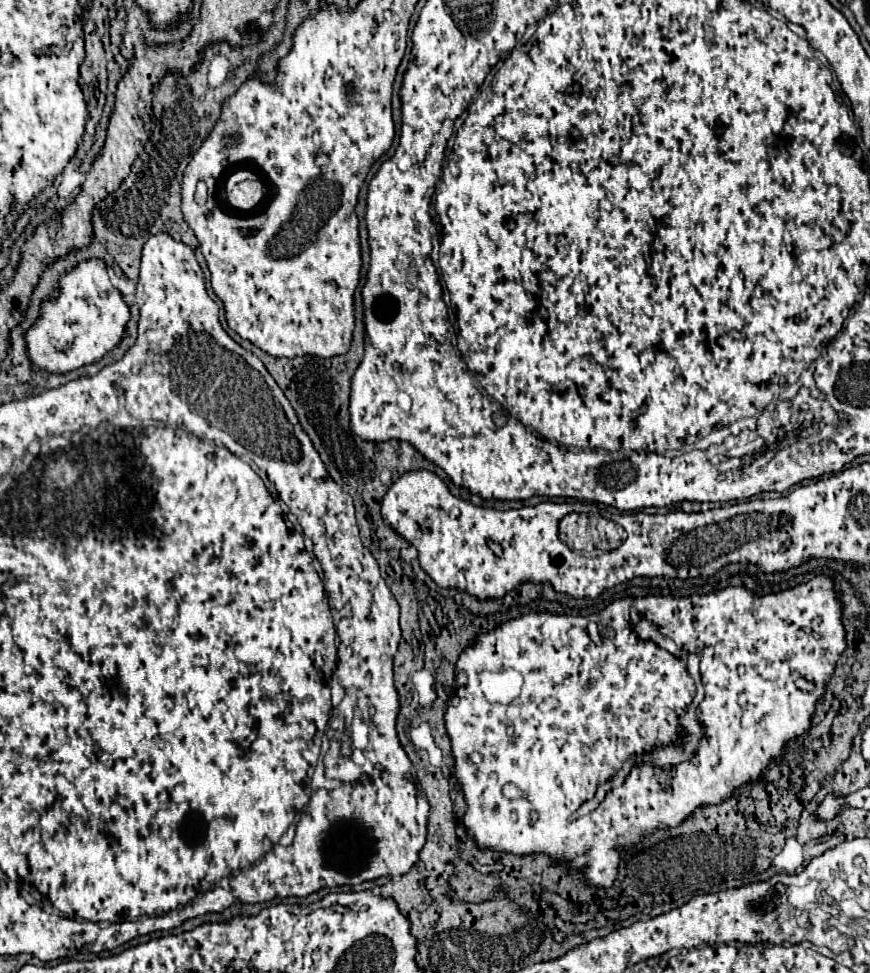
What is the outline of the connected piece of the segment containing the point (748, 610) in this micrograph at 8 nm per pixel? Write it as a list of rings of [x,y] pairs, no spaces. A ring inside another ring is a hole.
[[[819,576],[819,578],[815,578],[815,580],[809,580],[809,582],[805,582],[805,584],[801,584],[801,586],[795,586],[795,588],[789,588],[789,590],[783,590],[783,591],[781,591],[781,592],[779,592],[779,594],[771,594],[771,596],[757,596],[757,595],[755,595],[755,594],[753,594],[753,593],[752,593],[752,592],[749,592],[749,590],[747,590],[747,589],[746,589],[746,588],[745,588],[745,587],[744,587],[744,586],[735,586],[735,588],[733,588],[733,586],[729,586],[729,587],[727,587],[727,588],[725,588],[725,589],[723,589],[723,590],[721,590],[721,592],[713,592],[713,593],[710,593],[710,594],[707,594],[707,596],[697,596],[697,594],[694,594],[694,595],[692,595],[692,596],[688,596],[688,597],[683,597],[683,598],[674,598],[674,597],[672,597],[672,596],[667,596],[667,597],[666,597],[666,598],[661,598],[661,596],[645,596],[645,598],[637,598],[637,600],[633,600],[633,608],[635,608],[635,610],[637,610],[637,612],[639,612],[639,614],[641,614],[641,616],[643,616],[643,618],[645,618],[645,619],[642,619],[642,620],[641,620],[641,621],[640,621],[640,622],[639,622],[639,623],[637,623],[637,624],[635,624],[635,625],[634,625],[634,631],[635,631],[635,633],[636,633],[636,634],[637,634],[637,636],[638,636],[638,637],[639,637],[639,638],[641,638],[641,639],[643,639],[643,640],[651,640],[651,641],[652,641],[652,642],[643,642],[643,640],[639,640],[639,638],[637,638],[637,636],[635,636],[635,634],[633,634],[633,630],[631,630],[631,622],[629,622],[629,618],[627,618],[627,616],[629,616],[629,606],[625,606],[625,604],[627,604],[627,602],[623,602],[623,600],[619,600],[619,602],[613,602],[613,604],[611,604],[611,606],[607,606],[607,610],[605,610],[605,620],[603,620],[603,622],[601,622],[601,624],[603,624],[603,626],[609,626],[609,624],[613,624],[613,628],[615,628],[615,638],[603,638],[603,642],[601,642],[601,646],[597,646],[597,644],[593,644],[593,640],[594,640],[594,633],[598,633],[598,631],[597,631],[597,630],[598,630],[598,629],[597,629],[597,628],[598,628],[598,625],[597,625],[597,623],[595,623],[595,622],[593,622],[593,621],[592,621],[592,622],[590,622],[590,623],[589,623],[589,618],[583,618],[583,616],[555,616],[555,614],[547,614],[547,612],[539,612],[539,614],[537,614],[537,612],[531,612],[531,614],[525,614],[525,616],[521,616],[521,618],[517,618],[517,620],[511,620],[511,622],[505,622],[505,624],[503,624],[503,626],[497,626],[497,628],[495,628],[495,630],[491,630],[491,632],[487,632],[487,634],[481,634],[481,636],[479,636],[479,638],[477,638],[477,642],[475,642],[475,644],[473,644],[473,646],[469,646],[469,648],[467,648],[467,650],[465,650],[465,652],[463,652],[463,654],[461,654],[461,656],[459,656],[459,662],[457,662],[457,672],[465,672],[465,684],[463,684],[463,686],[459,686],[459,688],[457,688],[457,692],[455,692],[455,696],[451,696],[451,698],[449,698],[449,702],[447,702],[447,712],[445,712],[445,720],[447,720],[447,722],[449,722],[449,720],[451,720],[451,722],[453,722],[453,720],[459,720],[459,724],[455,724],[455,726],[457,726],[457,725],[458,725],[458,736],[457,736],[457,748],[458,748],[458,754],[455,754],[455,757],[454,757],[454,759],[455,759],[455,767],[456,767],[456,768],[455,768],[455,769],[454,769],[454,775],[455,775],[455,776],[456,776],[456,778],[457,778],[457,779],[458,779],[458,781],[459,781],[459,782],[461,782],[461,786],[463,786],[463,792],[465,792],[465,800],[467,800],[467,806],[469,806],[469,808],[467,808],[467,812],[465,812],[465,818],[463,818],[463,822],[465,822],[465,826],[467,826],[467,832],[469,832],[469,834],[471,834],[471,836],[473,836],[473,840],[475,840],[475,842],[477,842],[477,846],[481,846],[481,848],[491,848],[491,850],[499,850],[499,852],[511,852],[511,854],[521,854],[521,856],[525,856],[525,854],[533,854],[533,852],[545,852],[545,854],[549,854],[549,856],[551,856],[551,858],[555,858],[555,860],[563,860],[563,862],[565,862],[565,864],[567,864],[567,866],[569,866],[569,870],[581,870],[581,866],[583,866],[583,872],[585,872],[585,876],[587,876],[587,880],[589,880],[589,884],[593,884],[593,886],[595,886],[595,888],[607,888],[607,886],[611,886],[611,884],[613,884],[613,882],[615,882],[615,878],[617,878],[617,864],[619,864],[619,852],[621,852],[621,850],[623,850],[623,848],[631,848],[631,844],[635,844],[635,840],[637,840],[637,842],[639,842],[639,840],[641,840],[641,838],[643,838],[643,836],[647,836],[647,834],[651,834],[651,832],[653,832],[653,830],[655,830],[655,828],[667,828],[667,827],[675,827],[675,826],[677,826],[677,824],[680,824],[680,823],[681,823],[681,822],[682,822],[682,821],[683,821],[683,820],[685,820],[685,819],[686,819],[686,818],[688,818],[688,817],[689,817],[689,816],[691,816],[691,814],[692,814],[692,813],[693,813],[693,812],[694,812],[694,811],[695,811],[695,809],[696,809],[696,808],[697,808],[697,806],[701,806],[701,804],[719,804],[719,802],[723,802],[723,800],[727,800],[727,798],[729,798],[729,796],[731,796],[731,792],[733,792],[733,788],[739,788],[739,786],[741,786],[741,784],[743,784],[743,782],[753,782],[753,780],[757,780],[757,778],[759,778],[759,776],[761,776],[761,772],[763,772],[763,770],[765,770],[765,768],[767,768],[767,766],[769,766],[769,762],[771,762],[771,760],[773,760],[773,758],[777,758],[777,756],[779,756],[779,754],[781,754],[781,750],[783,750],[783,746],[785,746],[785,744],[787,744],[787,742],[789,742],[789,740],[791,740],[791,738],[797,738],[797,736],[799,736],[799,734],[803,734],[803,732],[805,732],[805,730],[807,730],[807,728],[809,728],[809,726],[811,726],[811,716],[813,716],[813,710],[815,710],[815,704],[817,704],[817,700],[821,700],[821,696],[823,696],[823,692],[825,692],[825,686],[827,686],[827,682],[829,682],[829,678],[831,678],[831,674],[833,674],[833,670],[835,670],[835,664],[837,664],[837,660],[839,660],[839,656],[841,656],[841,654],[843,654],[843,650],[845,650],[845,649],[846,649],[846,647],[847,647],[847,643],[846,643],[846,640],[845,640],[845,636],[846,636],[846,630],[845,630],[845,628],[843,628],[843,624],[841,624],[841,604],[839,604],[839,600],[837,600],[837,594],[835,594],[835,592],[833,592],[833,582],[831,582],[831,580],[829,580],[829,578],[827,578],[827,576]],[[674,642],[675,642],[675,644],[677,644],[677,646],[681,646],[681,648],[683,648],[683,650],[685,650],[685,652],[687,652],[687,654],[690,654],[690,655],[688,655],[688,662],[687,662],[687,658],[685,658],[685,656],[683,656],[683,658],[675,658],[675,656],[676,656],[676,657],[678,657],[678,654],[675,654],[675,653],[674,653]],[[509,668],[513,668],[513,670],[517,670],[517,672],[519,672],[519,674],[521,674],[521,676],[523,676],[523,688],[521,688],[521,694],[519,694],[519,696],[517,696],[517,700],[513,700],[513,702],[509,702],[509,704],[499,704],[499,702],[489,702],[489,700],[487,700],[487,698],[485,698],[485,694],[483,694],[483,690],[481,690],[481,672],[503,672],[503,670],[509,670]],[[547,698],[553,698],[553,700],[555,700],[555,702],[557,702],[557,706],[555,706],[555,708],[553,708],[553,706],[543,706],[543,702],[545,702],[545,700],[547,700]],[[687,706],[689,706],[689,707],[688,707],[688,710],[687,710],[687,712],[686,712],[686,714],[685,714],[685,715],[684,715],[684,716],[683,716],[683,717],[682,717],[682,718],[681,718],[681,719],[680,719],[680,723],[681,723],[681,725],[682,725],[682,726],[683,726],[683,727],[684,727],[684,730],[685,730],[685,731],[684,731],[684,732],[683,732],[683,733],[682,733],[682,734],[681,734],[681,736],[682,736],[682,737],[683,737],[683,738],[685,738],[685,739],[686,739],[686,742],[685,742],[685,743],[684,743],[684,744],[682,744],[682,745],[672,745],[672,746],[668,746],[668,747],[661,747],[661,744],[669,744],[669,742],[677,742],[677,732],[679,732],[679,724],[677,724],[677,716],[681,716],[681,714],[683,714],[683,710],[685,710],[685,708],[687,708]],[[685,760],[687,760],[687,766],[685,766],[685,768],[671,768],[671,767],[673,767],[673,766],[674,766],[674,765],[677,765],[677,764],[678,764],[678,763],[679,763],[679,762],[683,762],[683,761],[685,761]],[[507,782],[513,782],[513,784],[515,784],[515,786],[517,786],[517,788],[519,788],[519,790],[521,790],[521,798],[515,798],[515,800],[509,800],[509,798],[505,798],[505,796],[503,796],[503,792],[501,792],[501,788],[503,788],[503,786],[505,786],[505,784],[507,784]],[[561,808],[567,808],[567,810],[569,810],[569,812],[573,812],[573,810],[577,810],[577,808],[579,808],[579,809],[578,809],[578,810],[577,810],[577,811],[576,811],[576,812],[575,812],[575,813],[574,813],[574,814],[572,814],[572,815],[571,815],[571,820],[567,820],[567,818],[563,818],[563,816],[561,816],[561,814],[563,814],[563,812],[561,812]]]

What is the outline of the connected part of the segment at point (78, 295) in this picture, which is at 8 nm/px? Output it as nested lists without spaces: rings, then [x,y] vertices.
[[[87,260],[61,276],[61,288],[55,300],[43,302],[43,314],[27,332],[27,352],[35,366],[47,372],[69,372],[83,364],[97,362],[115,348],[129,322],[129,308],[121,292],[109,282],[103,260]]]

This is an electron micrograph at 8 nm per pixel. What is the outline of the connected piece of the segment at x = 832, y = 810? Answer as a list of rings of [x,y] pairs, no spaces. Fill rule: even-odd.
[[[825,798],[817,808],[815,808],[815,816],[819,818],[819,820],[833,820],[833,818],[837,818],[839,814],[841,814],[841,810],[843,810],[843,806],[845,806],[845,802],[843,802],[845,798]]]

